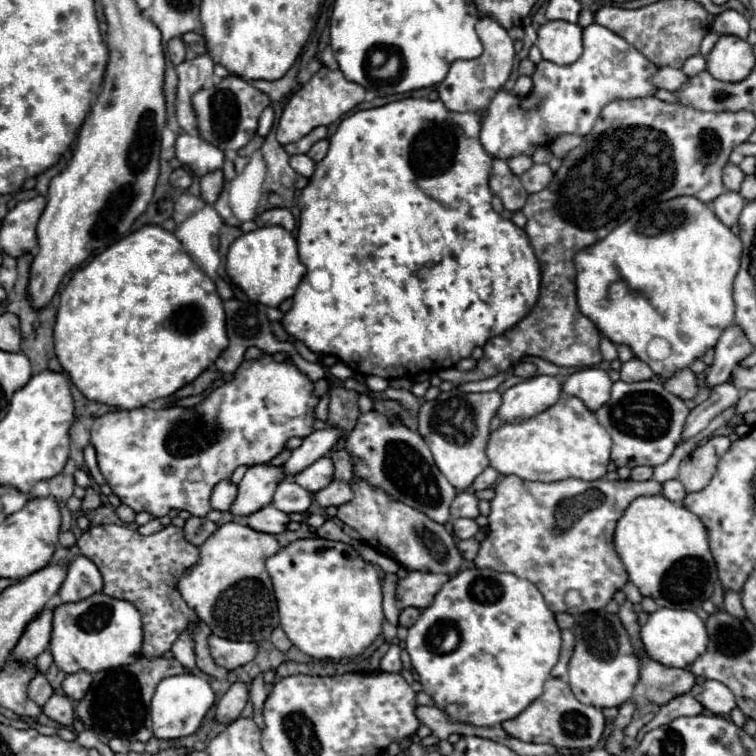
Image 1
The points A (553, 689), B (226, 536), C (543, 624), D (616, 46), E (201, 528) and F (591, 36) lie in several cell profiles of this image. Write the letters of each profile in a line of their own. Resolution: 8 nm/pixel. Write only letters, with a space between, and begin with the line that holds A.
A
B
C
D F
E

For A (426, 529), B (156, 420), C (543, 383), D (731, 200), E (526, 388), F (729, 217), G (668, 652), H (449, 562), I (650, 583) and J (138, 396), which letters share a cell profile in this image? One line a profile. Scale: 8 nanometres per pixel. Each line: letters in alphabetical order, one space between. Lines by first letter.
A H
B
C E
D F
G
I
J

